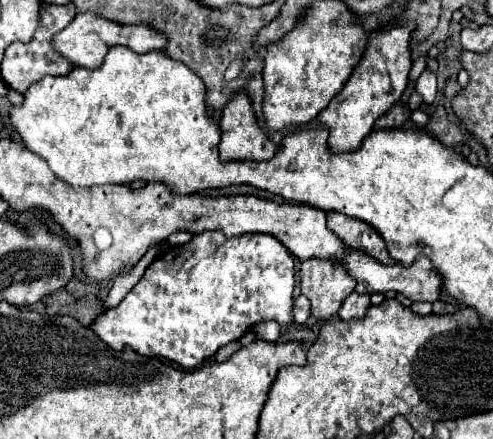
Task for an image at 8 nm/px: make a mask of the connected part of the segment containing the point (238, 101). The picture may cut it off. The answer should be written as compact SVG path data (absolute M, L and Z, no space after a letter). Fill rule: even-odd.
M239 91L223 109L221 125L221 145L219 153L223 161L233 159L253 159L253 161L269 161L277 145L265 135L259 127L255 111L251 107L251 99L245 91Z

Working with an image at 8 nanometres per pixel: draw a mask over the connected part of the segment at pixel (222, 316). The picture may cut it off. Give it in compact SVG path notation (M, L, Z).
M203 231L203 235L193 235L189 243L173 247L157 257L125 299L117 307L103 311L91 323L91 329L115 351L131 347L139 355L165 357L183 369L193 369L213 357L223 345L241 339L261 321L273 319L279 325L289 325L295 287L293 273L289 251L273 235L251 233L225 237L221 231Z

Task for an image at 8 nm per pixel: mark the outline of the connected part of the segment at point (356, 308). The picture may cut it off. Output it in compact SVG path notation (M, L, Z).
M351 293L345 303L339 309L339 317L343 321L351 321L351 319L361 319L365 315L365 311L369 309L369 295L359 295L359 293Z

